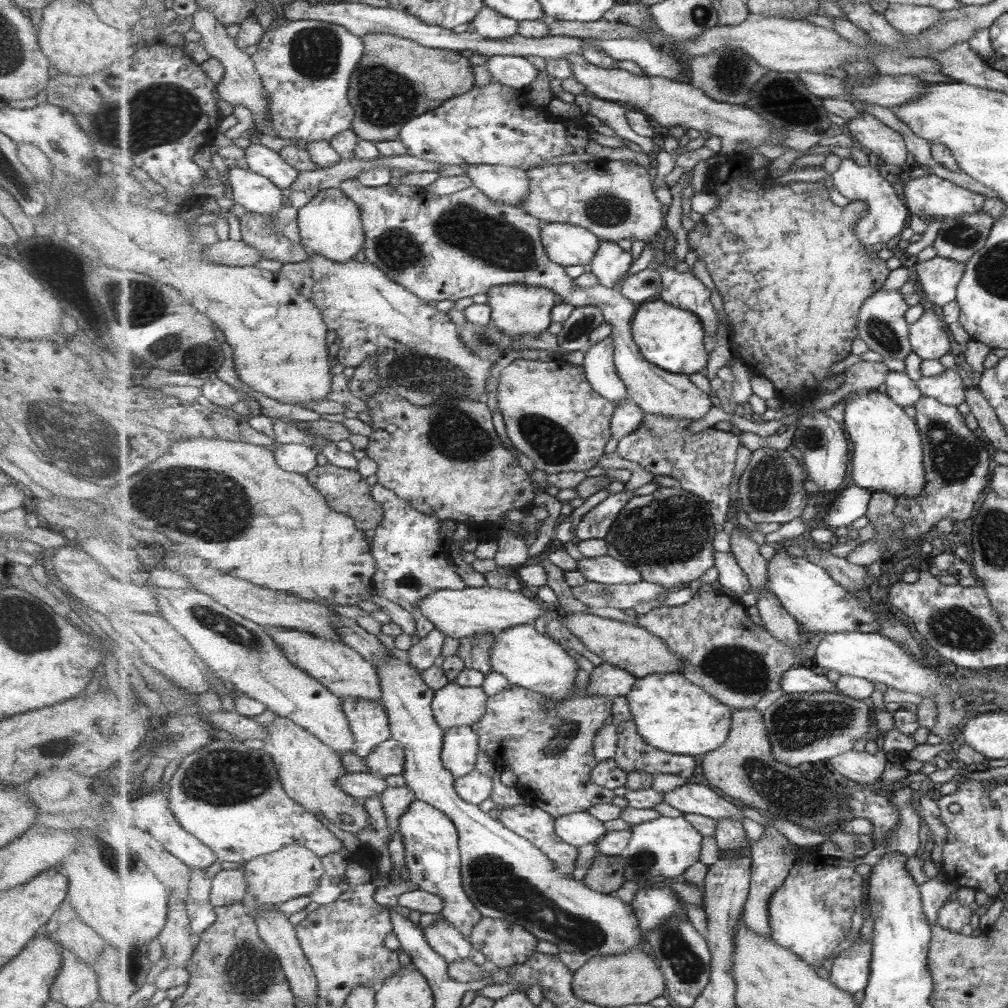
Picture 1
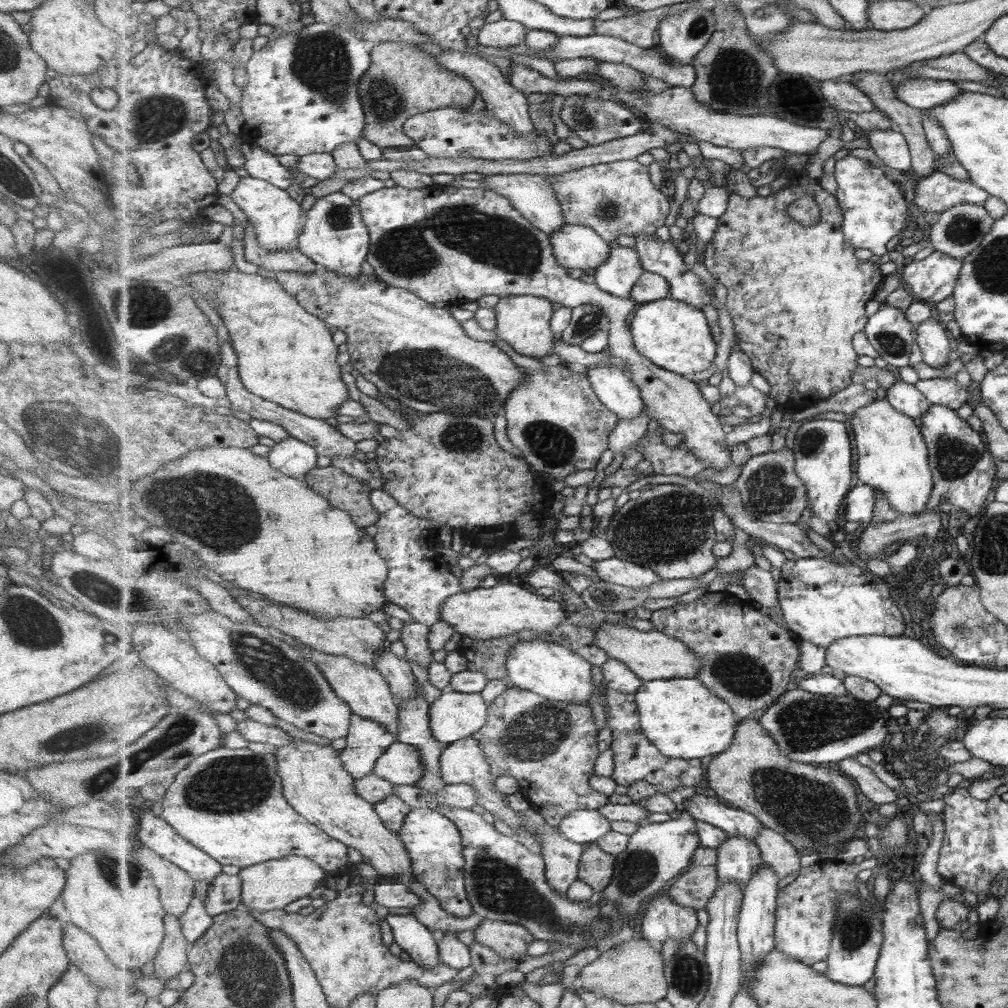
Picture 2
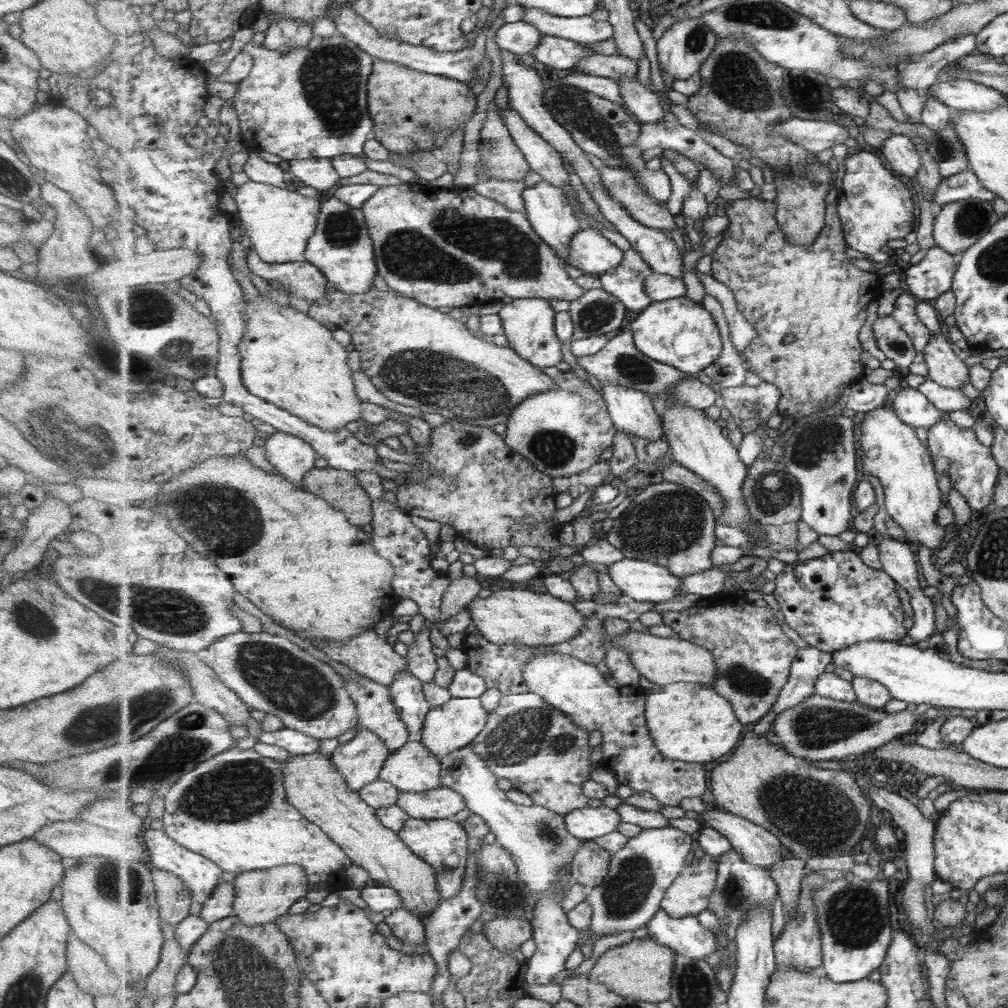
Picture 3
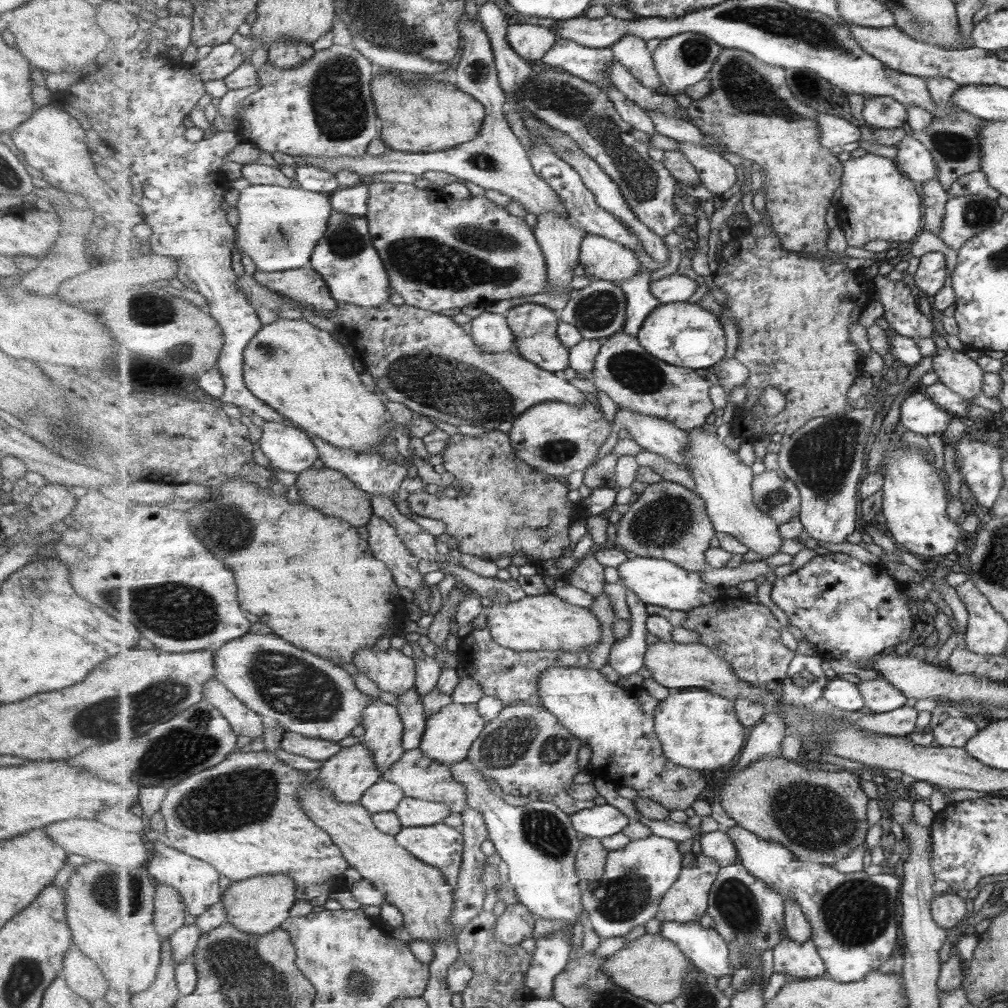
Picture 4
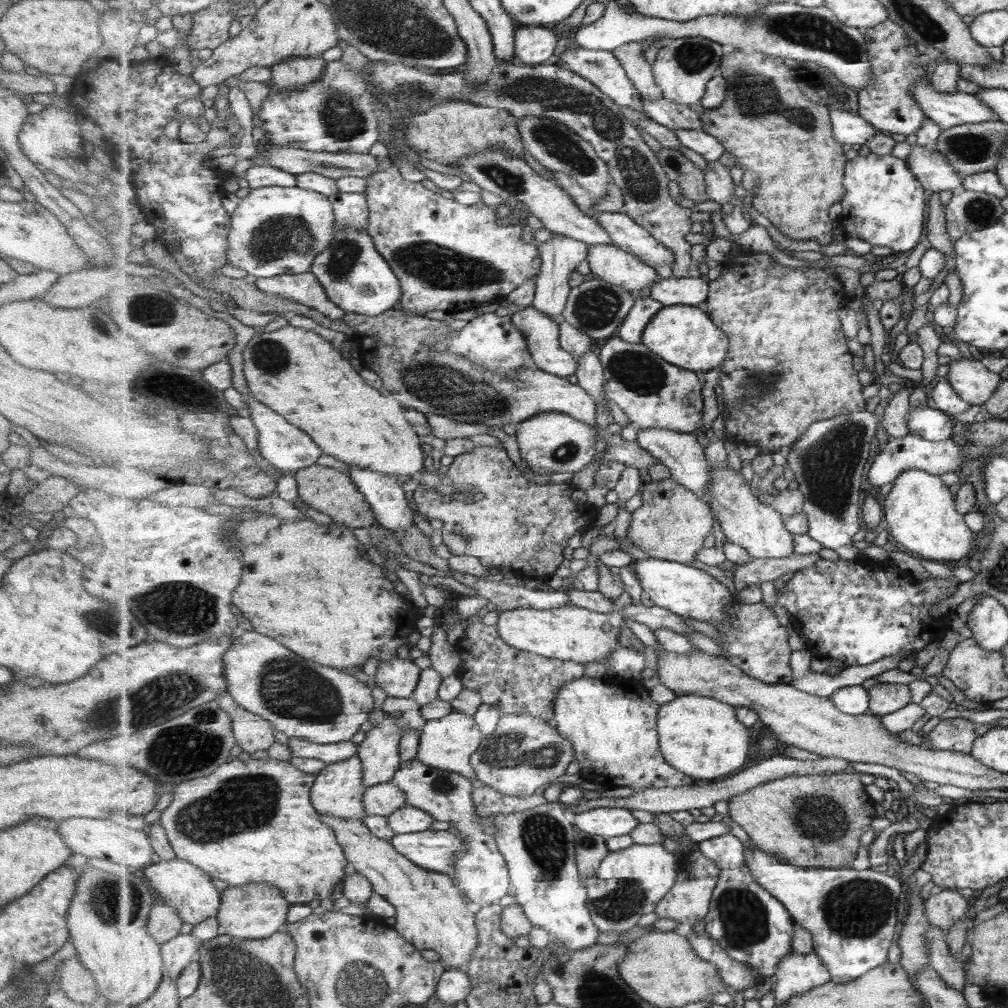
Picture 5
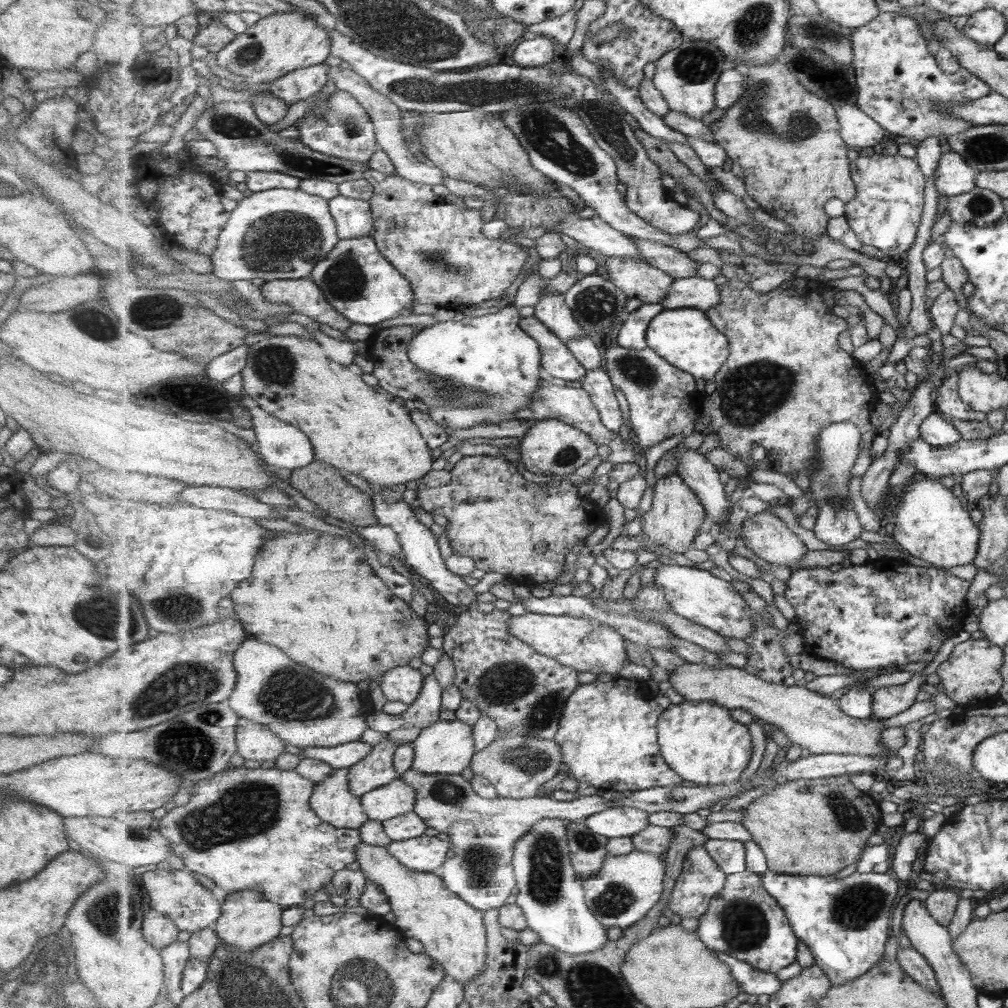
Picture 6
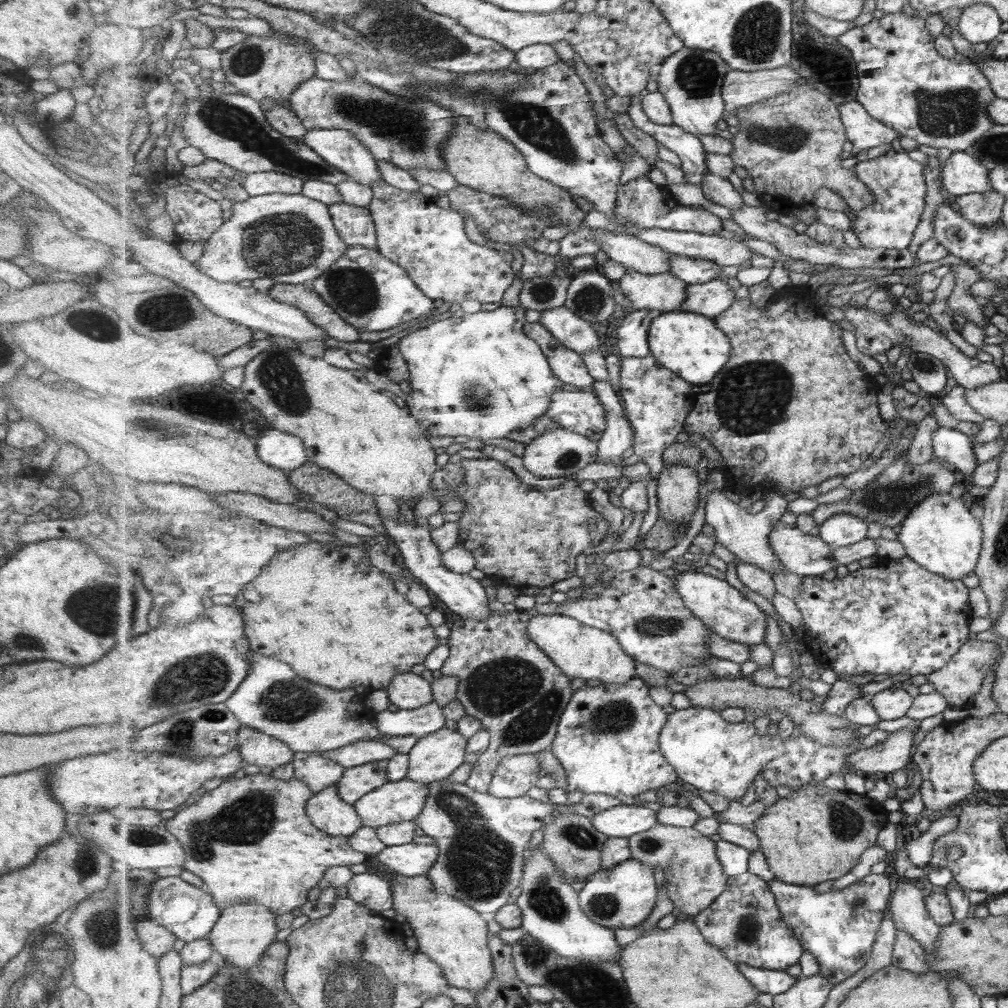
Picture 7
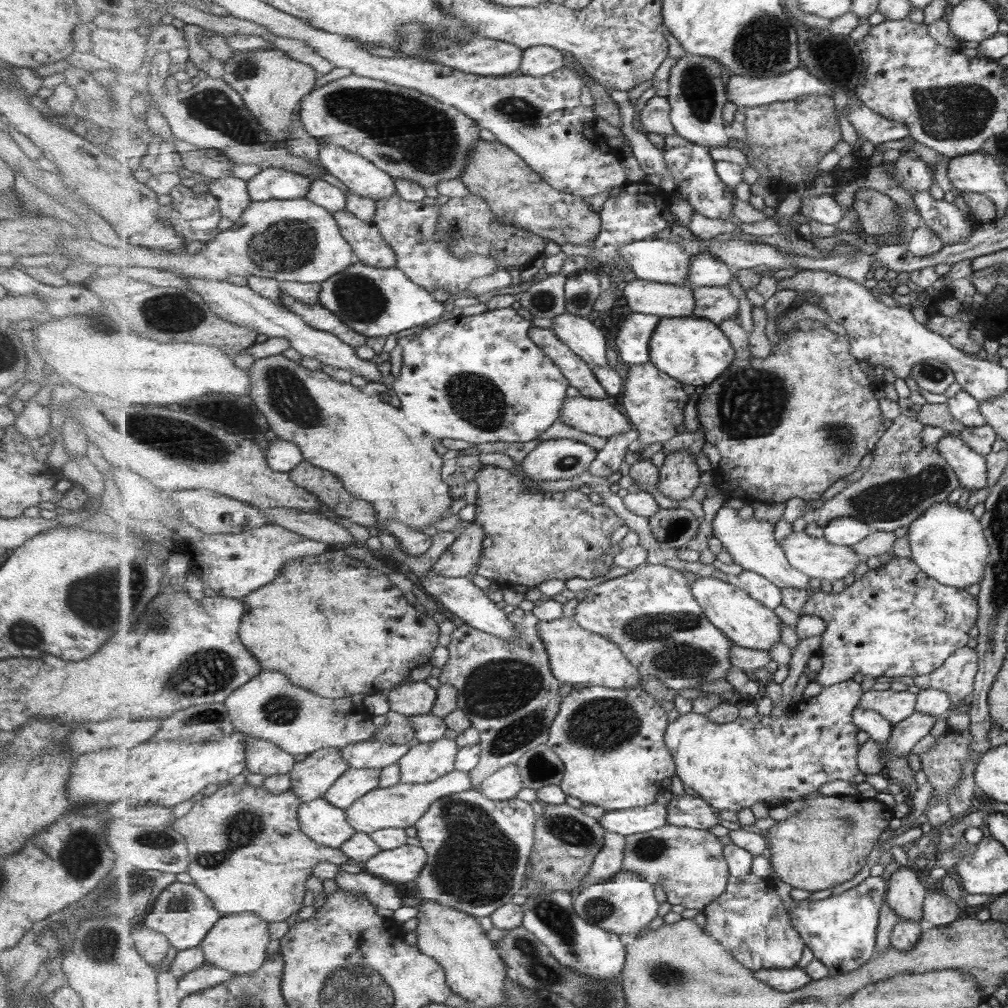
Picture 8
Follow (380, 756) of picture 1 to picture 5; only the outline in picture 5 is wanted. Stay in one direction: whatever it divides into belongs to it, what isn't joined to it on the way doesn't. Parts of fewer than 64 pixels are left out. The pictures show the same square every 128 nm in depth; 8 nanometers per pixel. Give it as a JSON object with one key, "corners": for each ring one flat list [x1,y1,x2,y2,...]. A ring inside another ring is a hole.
{"corners":[[413,758,409,762,402,762,401,768,393,776,393,781,407,793,408,804,429,812,435,820,449,822,453,828,456,828,465,837,463,841,465,841,465,850,467,851,465,851,464,856,457,859,457,871,455,871,455,876,453,877,457,880,458,887,464,892,463,895,471,898,476,908,498,903,501,898,505,898,510,891,513,891,509,867,503,853,499,851,498,840,496,840,495,836,497,828,494,828,495,823,493,822,495,822,495,816,500,814,493,813,493,815,487,815,487,817,479,815,477,805,475,805,473,800,474,788,471,779,458,772,427,766,419,758]]}

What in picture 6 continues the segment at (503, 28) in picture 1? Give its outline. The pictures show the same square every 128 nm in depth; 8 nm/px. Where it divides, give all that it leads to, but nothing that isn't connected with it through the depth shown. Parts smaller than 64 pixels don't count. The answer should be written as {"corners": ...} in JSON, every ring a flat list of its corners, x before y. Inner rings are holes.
{"corners":[[530,35,515,48,511,59,522,67,543,67,555,58,555,44,550,37]]}

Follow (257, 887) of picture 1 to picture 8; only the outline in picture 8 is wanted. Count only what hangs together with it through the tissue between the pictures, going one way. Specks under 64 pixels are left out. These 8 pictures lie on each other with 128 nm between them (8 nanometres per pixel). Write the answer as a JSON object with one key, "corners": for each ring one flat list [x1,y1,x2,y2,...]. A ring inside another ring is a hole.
{"corners":[[253,912,223,915,205,937,200,947,205,952,206,962,217,968,237,974,257,972,268,959,267,946,271,944,272,932,269,922]]}

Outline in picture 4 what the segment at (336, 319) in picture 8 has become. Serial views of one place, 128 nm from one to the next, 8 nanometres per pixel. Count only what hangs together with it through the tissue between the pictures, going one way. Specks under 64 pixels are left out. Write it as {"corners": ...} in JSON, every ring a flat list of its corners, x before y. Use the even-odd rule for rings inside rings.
{"corners":[[312,266,285,272,263,272,257,269,253,276,259,284,311,308,336,311,339,306,325,278]]}

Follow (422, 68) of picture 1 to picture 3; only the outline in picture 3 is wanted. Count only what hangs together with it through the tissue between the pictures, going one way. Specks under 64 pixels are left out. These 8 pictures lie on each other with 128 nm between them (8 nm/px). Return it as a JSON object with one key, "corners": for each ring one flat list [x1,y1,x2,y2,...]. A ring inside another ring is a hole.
{"corners":[[374,59,373,73,368,81,368,106,375,122,375,140,401,156,431,152,439,146,439,136,455,132,477,114,477,95,469,84,454,78]]}

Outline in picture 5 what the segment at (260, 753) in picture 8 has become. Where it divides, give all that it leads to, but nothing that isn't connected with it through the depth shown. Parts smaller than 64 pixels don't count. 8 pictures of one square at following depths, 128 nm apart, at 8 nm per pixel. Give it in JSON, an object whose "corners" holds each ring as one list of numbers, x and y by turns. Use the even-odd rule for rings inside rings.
{"corners":[[229,692,222,693,216,701,233,717,232,729,243,751,267,751,275,744,276,728,272,722,237,705]]}

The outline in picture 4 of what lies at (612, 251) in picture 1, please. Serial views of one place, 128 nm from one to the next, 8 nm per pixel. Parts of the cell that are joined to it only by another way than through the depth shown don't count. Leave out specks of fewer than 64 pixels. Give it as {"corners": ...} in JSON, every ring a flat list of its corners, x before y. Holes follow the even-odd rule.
{"corners":[[641,264,641,270,637,276,615,282,625,291,627,297,627,322,624,331,633,336,639,334,649,314,662,305,662,302,650,290,651,272]]}

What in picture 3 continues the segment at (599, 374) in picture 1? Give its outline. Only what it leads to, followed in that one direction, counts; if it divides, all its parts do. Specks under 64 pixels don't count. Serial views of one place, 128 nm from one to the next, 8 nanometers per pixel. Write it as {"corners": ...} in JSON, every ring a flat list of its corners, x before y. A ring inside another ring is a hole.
{"corners":[[602,384,601,391,618,430,648,442,666,440,663,414,655,410,652,395,621,384]]}

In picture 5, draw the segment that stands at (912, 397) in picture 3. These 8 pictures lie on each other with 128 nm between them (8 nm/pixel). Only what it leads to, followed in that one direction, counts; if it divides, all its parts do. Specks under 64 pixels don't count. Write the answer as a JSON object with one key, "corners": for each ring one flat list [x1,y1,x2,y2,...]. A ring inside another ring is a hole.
{"corners":[[933,405,910,410,907,422,911,434,922,436,925,440,941,442,953,438,957,432,956,421,952,416]]}

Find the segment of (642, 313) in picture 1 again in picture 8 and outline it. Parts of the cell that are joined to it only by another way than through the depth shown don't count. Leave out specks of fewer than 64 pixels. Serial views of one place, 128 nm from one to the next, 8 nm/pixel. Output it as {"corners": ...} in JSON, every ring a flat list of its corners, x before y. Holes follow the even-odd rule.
{"corners":[[697,316,661,318,650,340,650,362,683,384,707,387,736,360,736,348,720,325]]}

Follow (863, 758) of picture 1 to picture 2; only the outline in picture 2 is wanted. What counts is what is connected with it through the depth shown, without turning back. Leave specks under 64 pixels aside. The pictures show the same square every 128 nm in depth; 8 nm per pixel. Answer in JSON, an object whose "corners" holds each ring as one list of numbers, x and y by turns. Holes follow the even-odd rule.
{"corners":[[853,757,841,760,838,764,844,774,855,779,862,794,868,797,868,800,872,801,876,807,881,804,891,804,891,802,897,803,897,800,900,800,897,789,889,788,885,782,881,782,875,776,871,768,863,766]]}

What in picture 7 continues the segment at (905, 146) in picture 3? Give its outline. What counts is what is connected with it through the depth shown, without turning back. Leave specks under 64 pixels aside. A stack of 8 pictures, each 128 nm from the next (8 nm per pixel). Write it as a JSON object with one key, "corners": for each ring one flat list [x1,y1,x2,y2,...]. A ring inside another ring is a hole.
{"corners":[[968,151,952,153,942,168,944,189,955,197,989,192,993,190,989,172,989,168]]}

